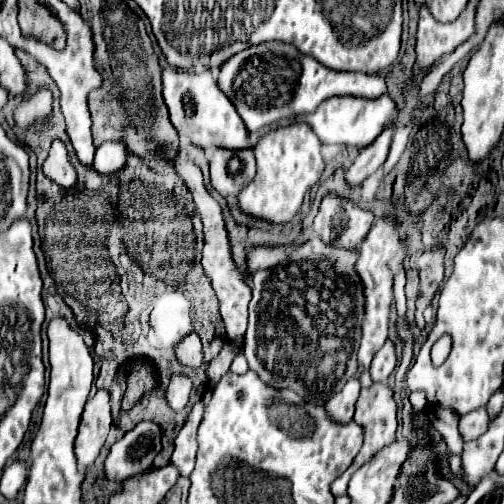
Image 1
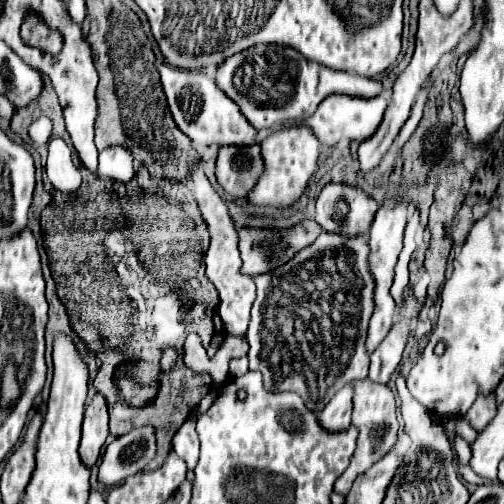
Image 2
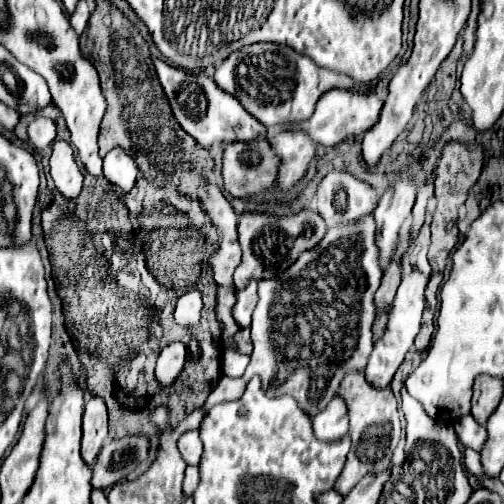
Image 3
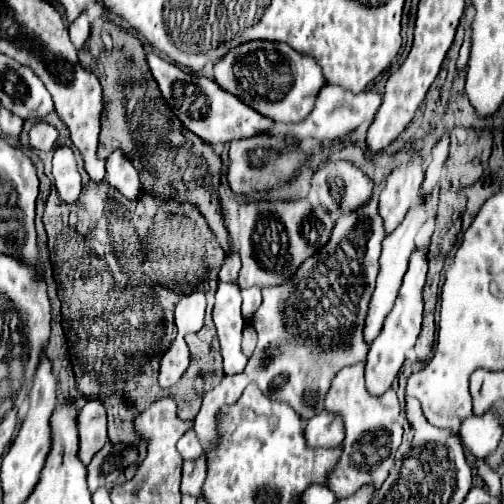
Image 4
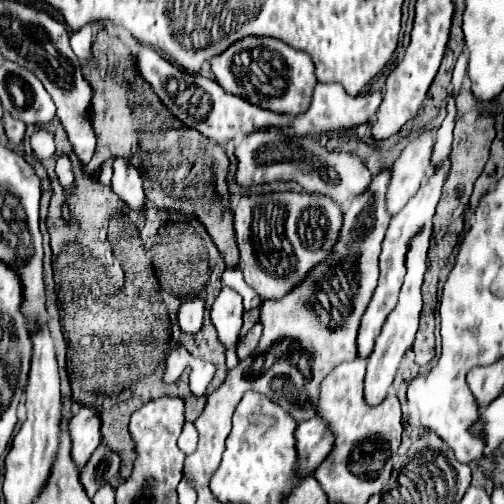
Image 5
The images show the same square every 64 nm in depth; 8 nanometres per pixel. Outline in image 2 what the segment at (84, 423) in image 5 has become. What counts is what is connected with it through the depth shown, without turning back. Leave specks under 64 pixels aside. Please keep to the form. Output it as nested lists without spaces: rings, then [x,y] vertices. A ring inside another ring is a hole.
[[[96,394],[86,406],[82,424],[82,442],[80,442],[80,458],[88,468],[96,464],[106,438],[108,438],[106,398],[102,394]]]

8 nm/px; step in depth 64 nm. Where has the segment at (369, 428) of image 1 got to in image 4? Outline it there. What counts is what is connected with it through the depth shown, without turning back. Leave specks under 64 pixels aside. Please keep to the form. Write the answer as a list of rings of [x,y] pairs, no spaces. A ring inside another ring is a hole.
[[[352,364],[342,368],[332,378],[332,388],[324,398],[326,412],[340,416],[344,424],[344,442],[342,456],[336,468],[328,474],[328,488],[336,494],[338,500],[344,500],[358,492],[364,486],[380,488],[380,484],[388,478],[394,466],[394,454],[402,440],[400,426],[400,402],[396,392],[390,388],[384,396],[368,394],[364,386],[364,364]]]

